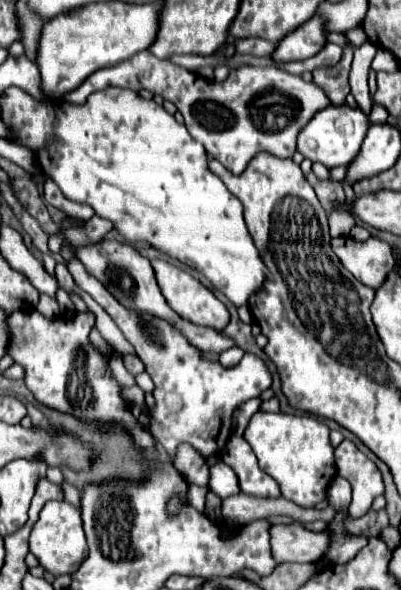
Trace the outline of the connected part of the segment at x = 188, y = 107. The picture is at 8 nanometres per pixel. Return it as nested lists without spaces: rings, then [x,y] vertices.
[[[141,51],[123,63],[95,71],[77,89],[69,91],[63,97],[63,101],[81,105],[81,103],[85,103],[85,99],[91,93],[107,89],[107,87],[121,87],[121,89],[131,89],[131,91],[147,89],[153,95],[161,95],[163,99],[175,103],[179,113],[183,113],[185,127],[189,129],[191,137],[195,141],[201,141],[207,155],[221,161],[221,165],[227,167],[233,175],[241,175],[245,171],[245,167],[249,165],[249,161],[257,153],[269,153],[269,155],[275,155],[281,159],[291,157],[295,153],[297,133],[311,121],[311,117],[317,111],[321,111],[325,107],[325,101],[329,101],[327,95],[323,93],[323,89],[317,87],[315,83],[307,83],[301,77],[285,73],[275,67],[239,67],[239,69],[233,69],[223,83],[217,83],[217,81],[207,81],[203,77],[195,77],[195,73],[191,73],[183,67],[177,67],[169,61],[153,59],[153,55],[149,55],[149,51]]]

